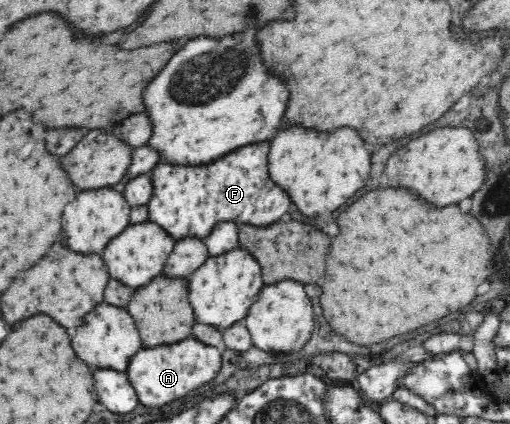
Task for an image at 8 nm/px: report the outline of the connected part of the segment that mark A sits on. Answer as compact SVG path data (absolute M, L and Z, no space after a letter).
M192 335L173 344L141 346L128 361L127 378L143 406L163 406L187 396L191 390L199 390L217 376L221 368L221 353L218 348L203 344Z

